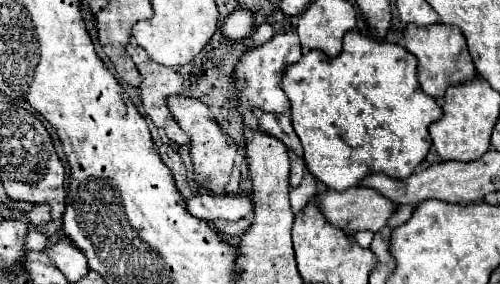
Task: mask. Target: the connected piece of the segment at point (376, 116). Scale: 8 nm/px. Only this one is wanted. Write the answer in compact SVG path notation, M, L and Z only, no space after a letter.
M356 31L344 35L344 49L338 57L328 57L322 51L310 51L282 75L282 89L292 105L290 117L296 135L304 147L308 171L326 187L344 191L358 187L370 173L386 173L394 179L406 179L424 161L432 139L428 127L442 117L438 103L422 93L416 79L418 59L400 45L378 43Z

